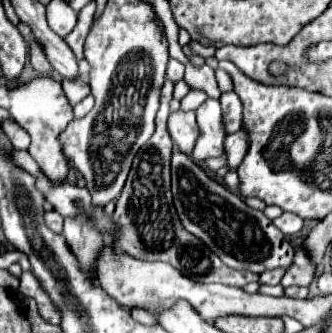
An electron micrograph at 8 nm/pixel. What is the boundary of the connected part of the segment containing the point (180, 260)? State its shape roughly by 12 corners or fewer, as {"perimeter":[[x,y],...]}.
{"perimeter":[[174,83],[162,87],[156,131],[136,153],[112,217],[142,261],[192,281],[244,287],[188,233],[172,205],[166,129]]}

